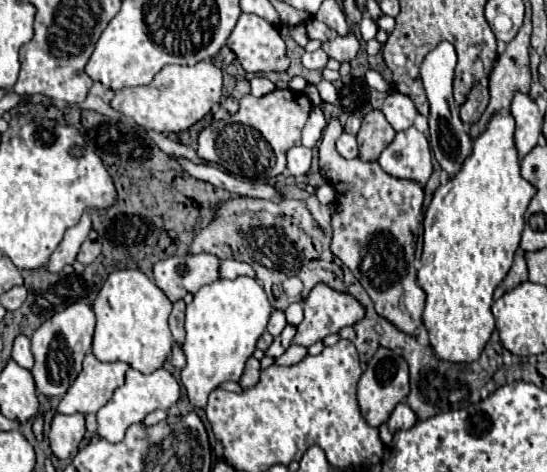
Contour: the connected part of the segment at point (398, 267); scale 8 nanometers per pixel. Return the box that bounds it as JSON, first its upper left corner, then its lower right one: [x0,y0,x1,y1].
[319,111,425,339]

